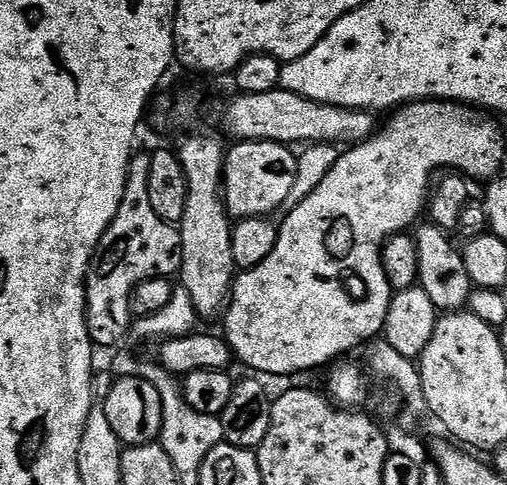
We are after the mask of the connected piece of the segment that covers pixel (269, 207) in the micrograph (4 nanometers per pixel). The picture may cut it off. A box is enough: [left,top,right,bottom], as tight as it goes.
[223,140,298,221]

